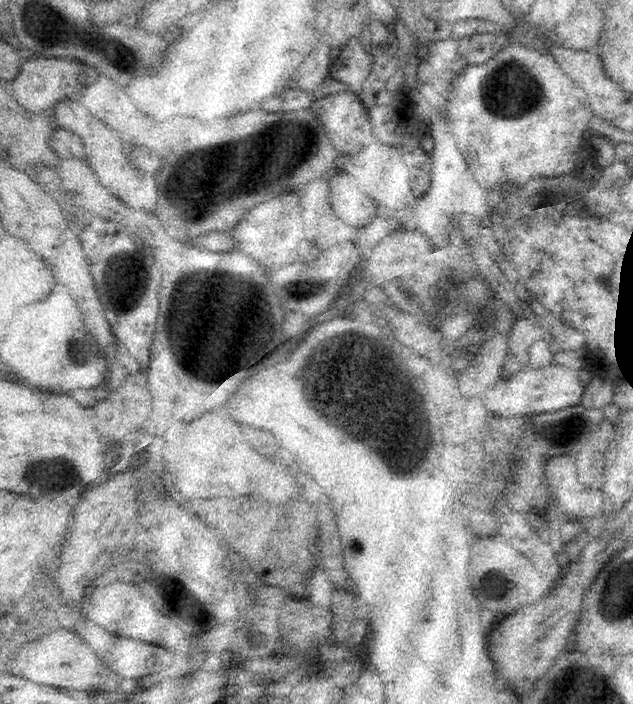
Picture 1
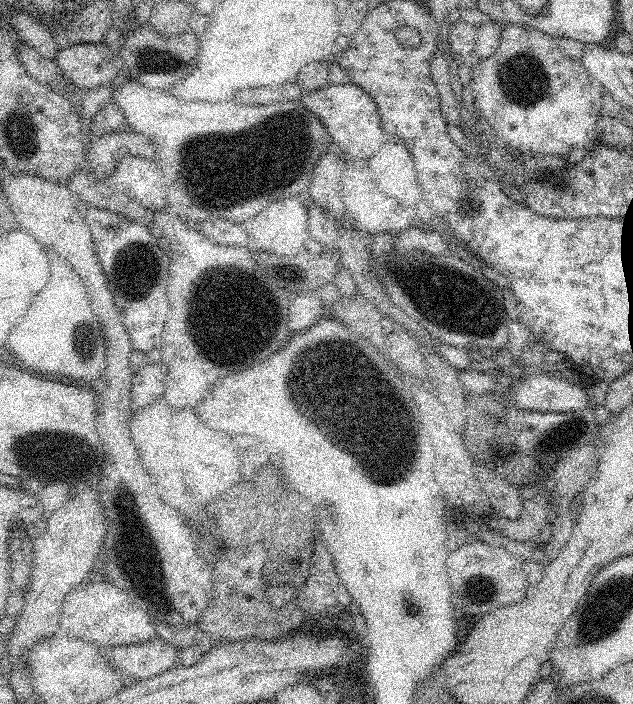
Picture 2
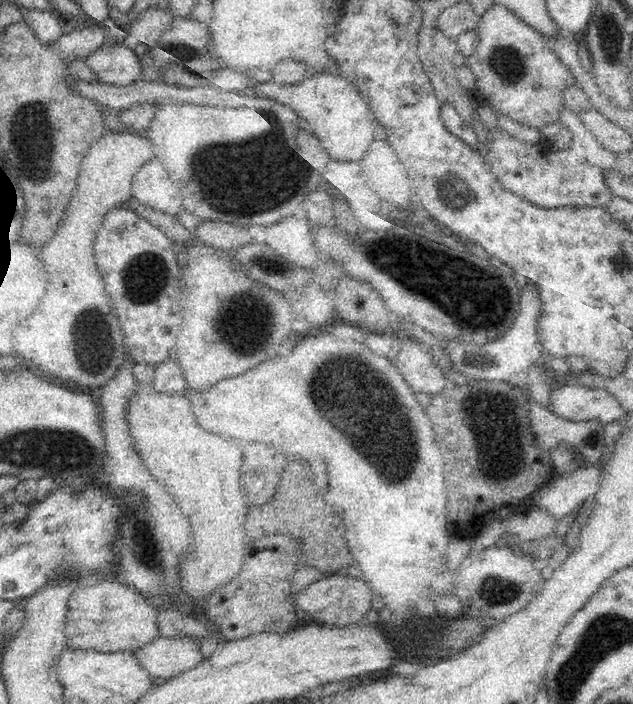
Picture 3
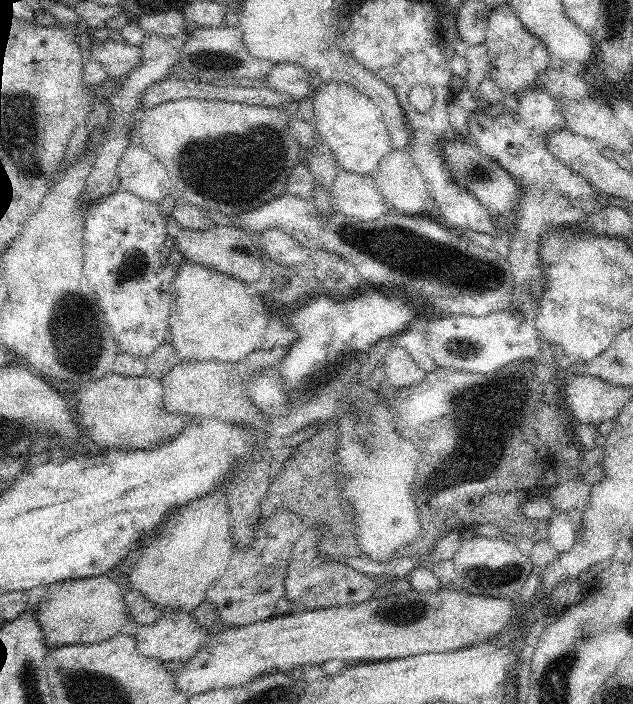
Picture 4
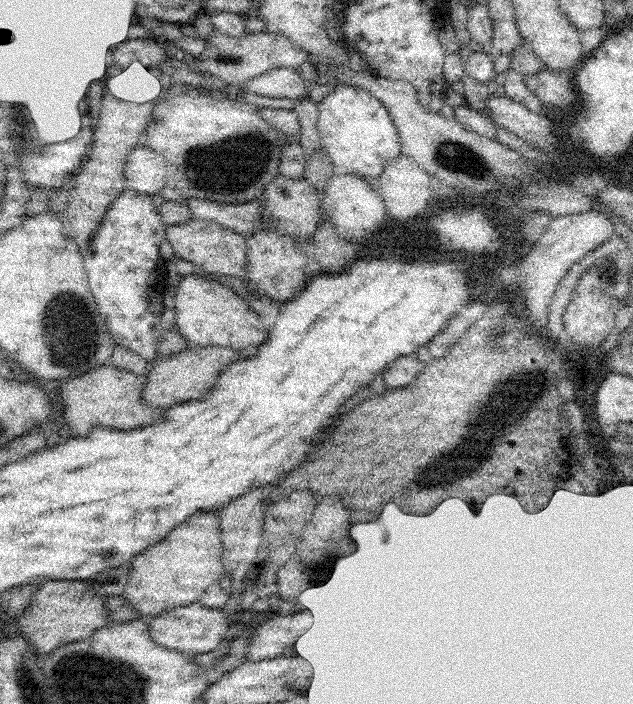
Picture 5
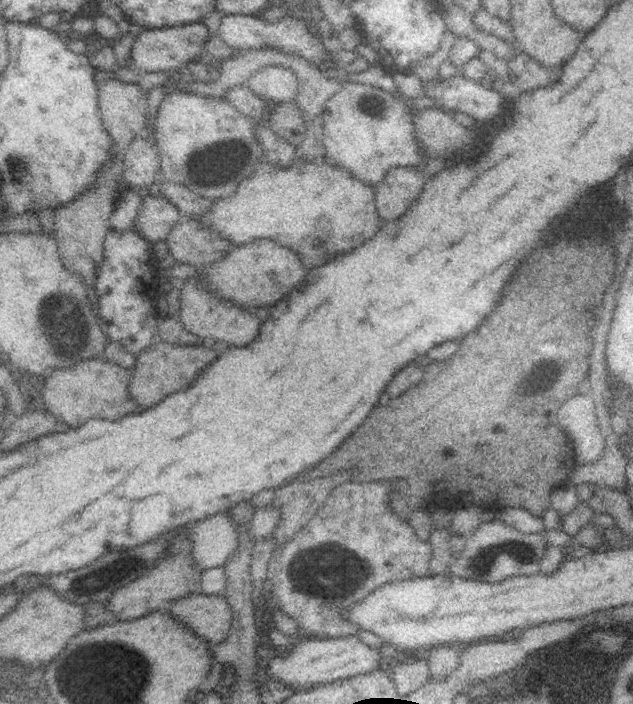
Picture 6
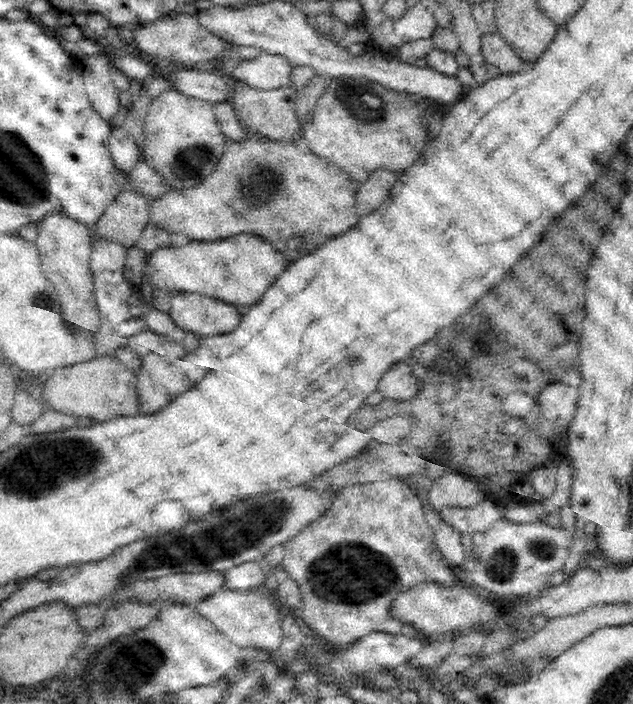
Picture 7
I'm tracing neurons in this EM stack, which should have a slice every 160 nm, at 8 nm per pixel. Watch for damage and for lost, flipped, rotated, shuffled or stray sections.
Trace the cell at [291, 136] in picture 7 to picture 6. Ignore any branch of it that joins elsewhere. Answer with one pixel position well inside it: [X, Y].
[287, 121]

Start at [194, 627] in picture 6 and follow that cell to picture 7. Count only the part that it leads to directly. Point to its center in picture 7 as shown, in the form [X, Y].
[252, 621]

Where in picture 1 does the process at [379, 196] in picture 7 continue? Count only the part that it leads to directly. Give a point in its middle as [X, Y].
[380, 170]

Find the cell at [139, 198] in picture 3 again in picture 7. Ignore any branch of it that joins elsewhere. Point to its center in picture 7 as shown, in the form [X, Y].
[124, 149]

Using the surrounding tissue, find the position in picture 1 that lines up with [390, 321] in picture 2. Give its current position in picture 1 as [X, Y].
[404, 313]

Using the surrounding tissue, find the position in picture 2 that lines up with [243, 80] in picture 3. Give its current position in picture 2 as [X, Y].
[255, 87]

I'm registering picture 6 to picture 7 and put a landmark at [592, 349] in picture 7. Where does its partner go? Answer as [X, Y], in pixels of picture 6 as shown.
[607, 354]

